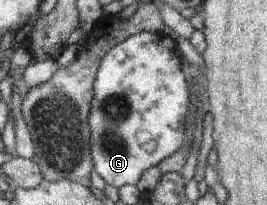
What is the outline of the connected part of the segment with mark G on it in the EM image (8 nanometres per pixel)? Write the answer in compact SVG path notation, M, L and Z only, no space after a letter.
M143 31L117 46L111 47L101 59L92 82L93 98L89 111L88 125L90 151L95 172L107 184L119 188L123 185L136 185L142 174L182 145L185 134L185 116L189 112L189 88L185 74L181 71L180 50L177 42L163 32Z

